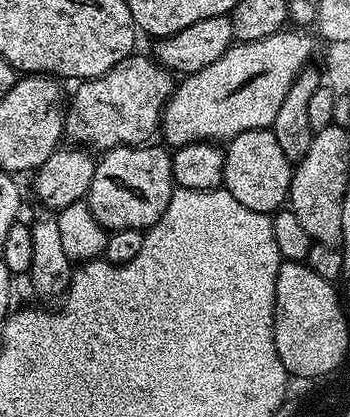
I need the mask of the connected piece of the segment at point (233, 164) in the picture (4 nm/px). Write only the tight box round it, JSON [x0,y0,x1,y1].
[223,129,294,215]

